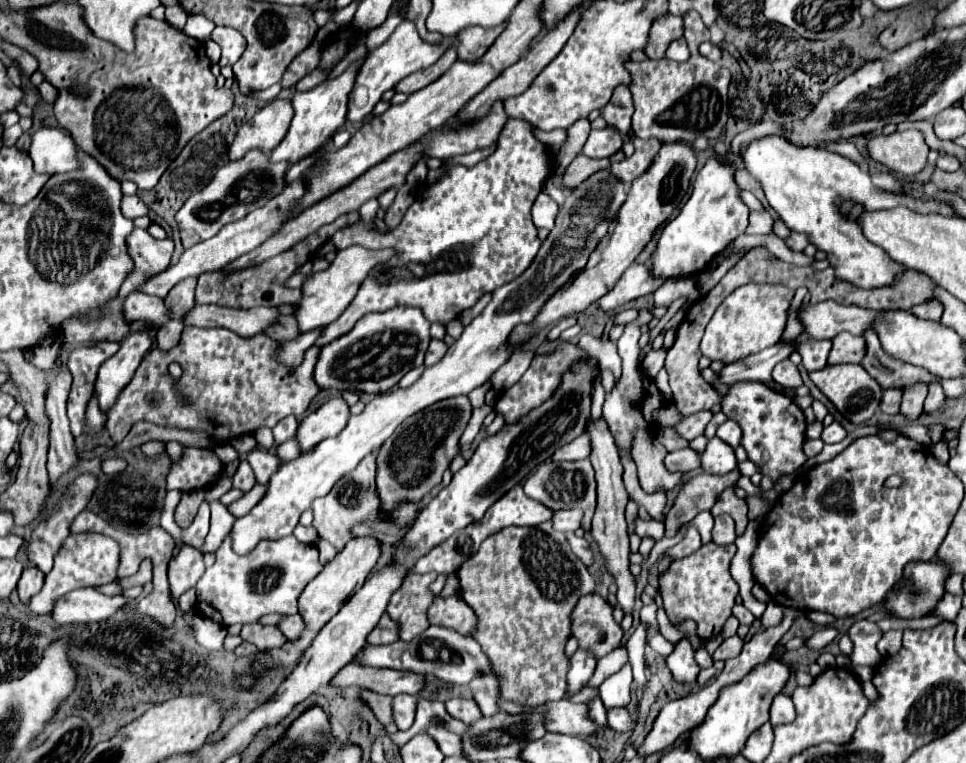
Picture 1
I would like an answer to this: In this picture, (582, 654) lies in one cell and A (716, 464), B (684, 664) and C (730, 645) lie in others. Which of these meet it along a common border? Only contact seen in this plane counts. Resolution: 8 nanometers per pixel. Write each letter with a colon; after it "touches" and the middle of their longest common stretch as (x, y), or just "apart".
A: apart
B: apart
C: apart

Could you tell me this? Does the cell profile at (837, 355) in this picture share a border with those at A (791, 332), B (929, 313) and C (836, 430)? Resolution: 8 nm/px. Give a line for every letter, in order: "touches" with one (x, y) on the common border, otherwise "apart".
A: apart
B: apart
C: apart

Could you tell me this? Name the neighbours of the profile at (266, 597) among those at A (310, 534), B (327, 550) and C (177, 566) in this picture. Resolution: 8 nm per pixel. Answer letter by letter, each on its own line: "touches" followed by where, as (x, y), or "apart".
A: touches (300, 541)
B: touches (318, 556)
C: touches (199, 578)

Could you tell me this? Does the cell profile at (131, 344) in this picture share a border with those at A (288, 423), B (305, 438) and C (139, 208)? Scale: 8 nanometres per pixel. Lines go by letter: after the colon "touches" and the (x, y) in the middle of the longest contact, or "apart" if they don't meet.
A: apart
B: apart
C: apart

